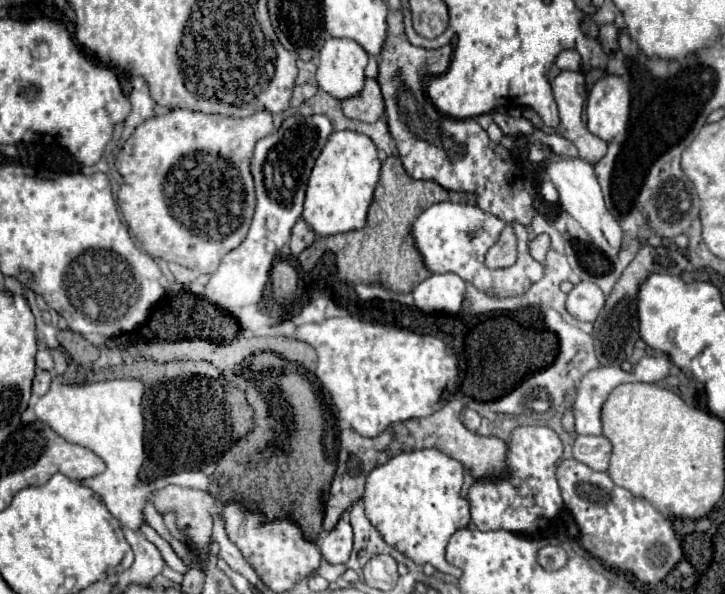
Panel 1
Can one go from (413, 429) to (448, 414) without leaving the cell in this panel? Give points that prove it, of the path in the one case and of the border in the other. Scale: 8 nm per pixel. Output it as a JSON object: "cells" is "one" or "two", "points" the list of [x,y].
{"cells":"one","points":[[417,430]]}

